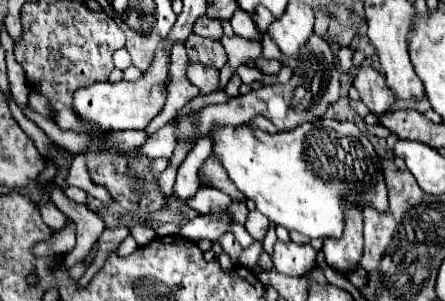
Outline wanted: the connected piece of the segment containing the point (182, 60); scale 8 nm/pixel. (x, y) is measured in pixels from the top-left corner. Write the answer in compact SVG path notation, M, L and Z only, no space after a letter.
M174 44L172 48L172 66L170 66L170 84L168 84L168 100L164 110L148 124L146 132L152 136L158 128L166 126L172 118L176 118L176 112L188 104L194 96L198 96L198 88L194 88L186 78L186 66L188 66L188 54L184 44Z

